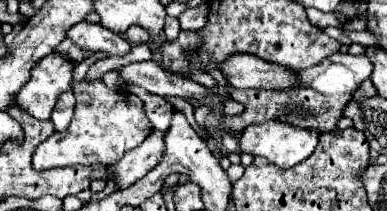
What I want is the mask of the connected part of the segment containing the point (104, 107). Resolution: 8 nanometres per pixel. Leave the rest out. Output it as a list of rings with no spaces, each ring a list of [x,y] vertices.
[[[100,79],[78,81],[72,87],[76,95],[76,109],[70,127],[62,133],[52,133],[34,153],[34,169],[66,167],[66,165],[90,165],[90,163],[116,163],[120,157],[138,147],[150,133],[152,123],[144,113],[144,103],[136,95],[118,97],[118,91],[108,89]]]

